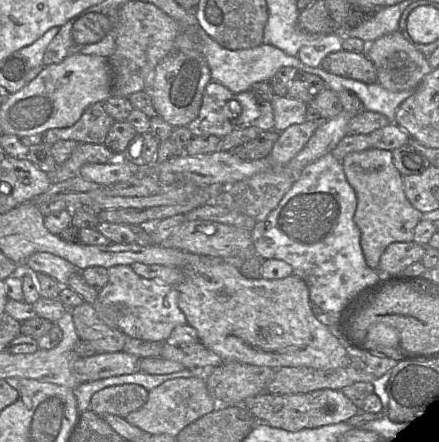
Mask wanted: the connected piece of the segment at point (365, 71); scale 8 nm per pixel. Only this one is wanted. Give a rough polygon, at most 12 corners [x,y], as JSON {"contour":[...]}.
{"contour":[[366,53],[328,54],[325,71],[366,84],[377,72]]}

